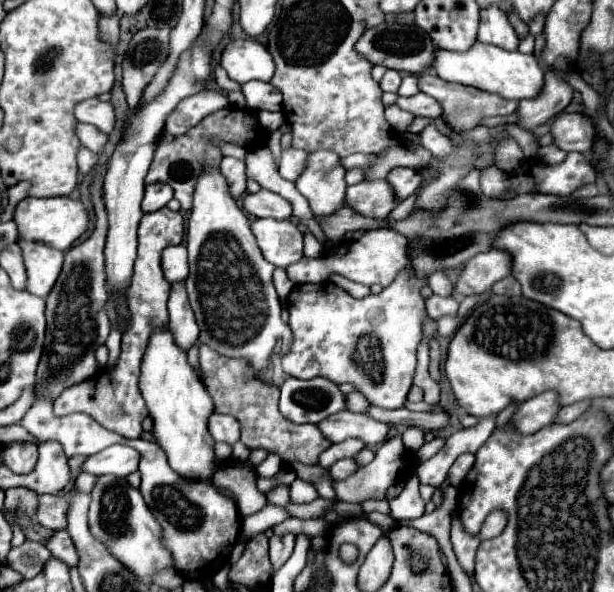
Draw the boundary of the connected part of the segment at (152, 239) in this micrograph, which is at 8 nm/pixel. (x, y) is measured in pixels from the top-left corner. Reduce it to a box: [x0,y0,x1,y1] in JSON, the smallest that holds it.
[54,208,184,438]

